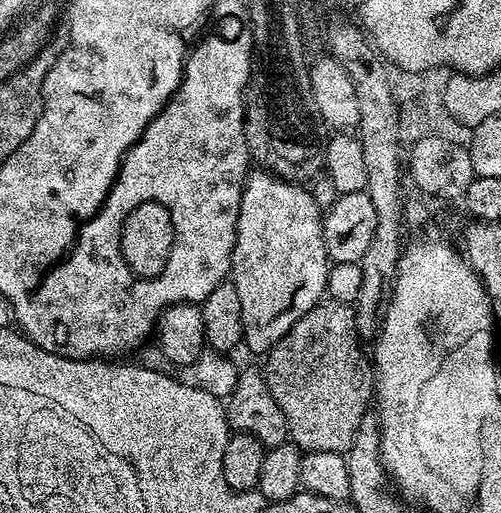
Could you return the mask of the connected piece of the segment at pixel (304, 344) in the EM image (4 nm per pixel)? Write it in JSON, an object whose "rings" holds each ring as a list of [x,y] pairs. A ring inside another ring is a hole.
{"rings":[[[324,297],[271,350],[267,351],[265,361],[267,370],[265,377],[269,384],[269,392],[273,392],[273,400],[285,412],[287,432],[290,441],[299,447],[300,451],[312,454],[313,452],[337,452],[346,455],[353,444],[359,427],[368,417],[367,405],[372,405],[375,379],[377,377],[370,357],[363,355],[359,330],[355,327],[354,305],[338,302]]]}

